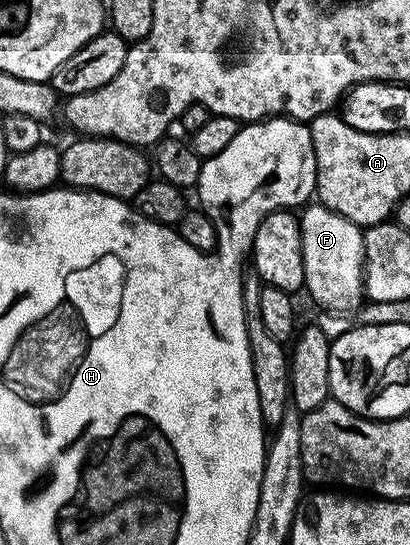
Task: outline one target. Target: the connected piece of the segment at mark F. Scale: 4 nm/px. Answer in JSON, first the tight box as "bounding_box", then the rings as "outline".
{"bounding_box":[299,203,365,314],"outline":[[[318,203],[308,204],[300,212],[299,226],[302,235],[302,262],[305,268],[304,290],[322,310],[338,314],[355,312],[365,301],[362,228]]]}

